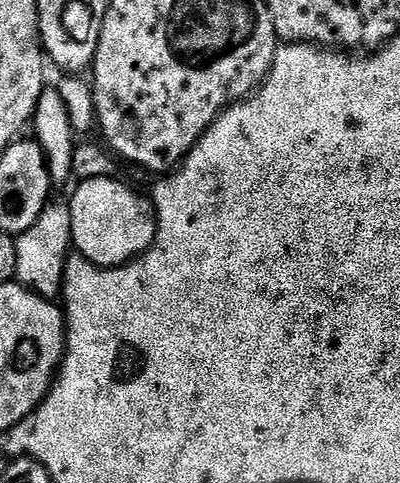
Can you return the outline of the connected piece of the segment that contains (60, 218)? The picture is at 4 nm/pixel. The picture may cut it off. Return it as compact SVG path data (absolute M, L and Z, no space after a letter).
M49 203L42 211L42 215L38 215L34 227L16 237L16 246L18 247L16 281L40 297L59 298L64 287L64 268L74 249L72 220L67 204Z

